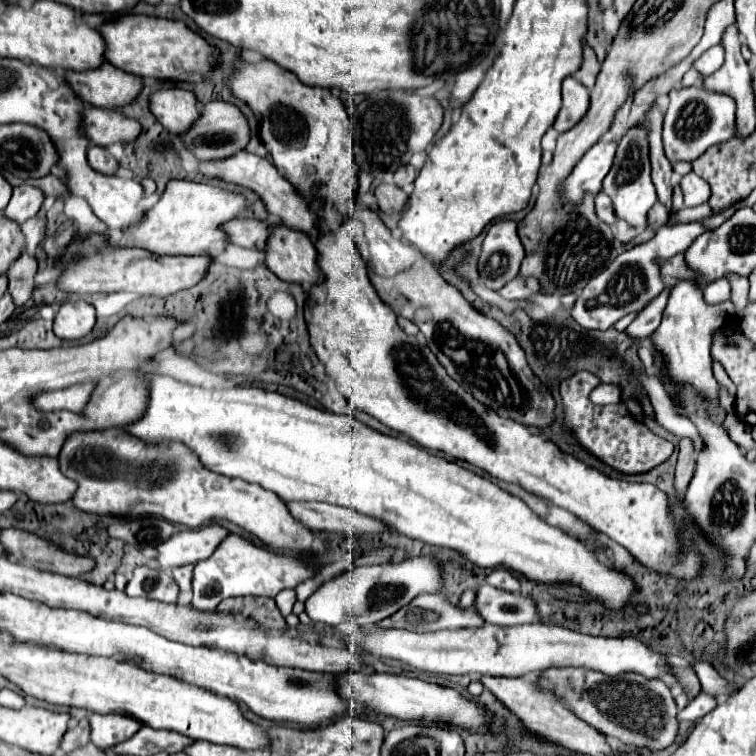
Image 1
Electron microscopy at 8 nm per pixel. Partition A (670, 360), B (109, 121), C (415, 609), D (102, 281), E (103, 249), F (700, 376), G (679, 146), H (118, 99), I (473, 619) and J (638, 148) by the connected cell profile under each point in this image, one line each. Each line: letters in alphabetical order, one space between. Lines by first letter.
A F
B
C I
D E
G
H
J

